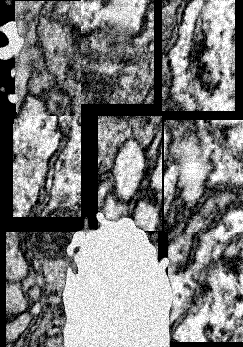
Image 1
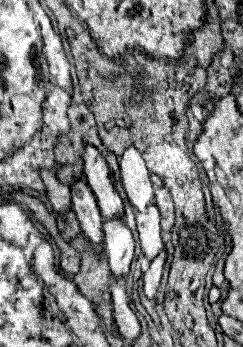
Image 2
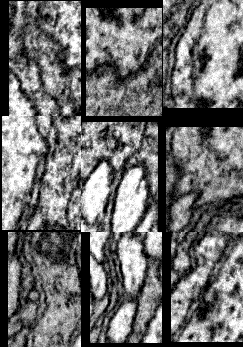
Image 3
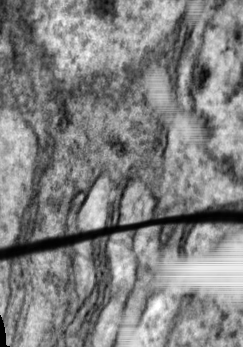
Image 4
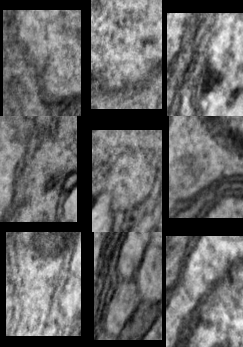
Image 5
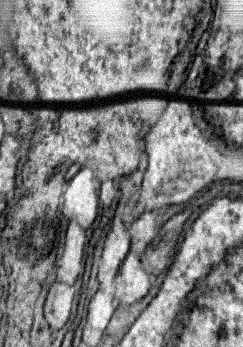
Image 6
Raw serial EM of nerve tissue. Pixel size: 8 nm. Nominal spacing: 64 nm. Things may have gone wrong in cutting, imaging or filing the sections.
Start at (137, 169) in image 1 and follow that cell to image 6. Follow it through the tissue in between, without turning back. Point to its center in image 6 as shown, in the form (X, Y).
(79, 202)

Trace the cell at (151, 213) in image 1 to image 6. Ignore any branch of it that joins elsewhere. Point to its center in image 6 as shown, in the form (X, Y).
(101, 308)

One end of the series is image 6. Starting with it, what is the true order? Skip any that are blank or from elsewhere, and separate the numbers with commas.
6, 5, 4, 3, 2, 1

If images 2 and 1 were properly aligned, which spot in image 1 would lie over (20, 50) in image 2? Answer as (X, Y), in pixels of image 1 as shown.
(214, 45)

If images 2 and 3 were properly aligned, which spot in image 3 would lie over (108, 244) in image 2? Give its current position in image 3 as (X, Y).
(143, 239)

